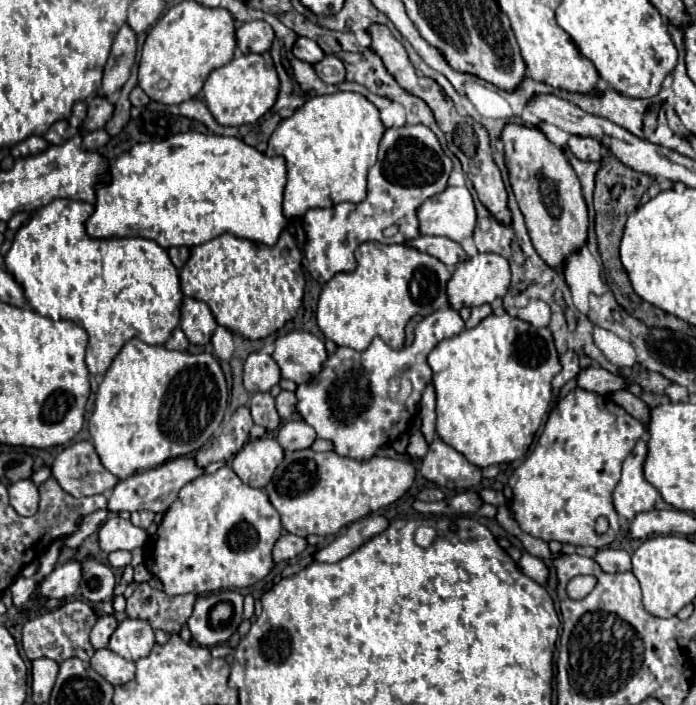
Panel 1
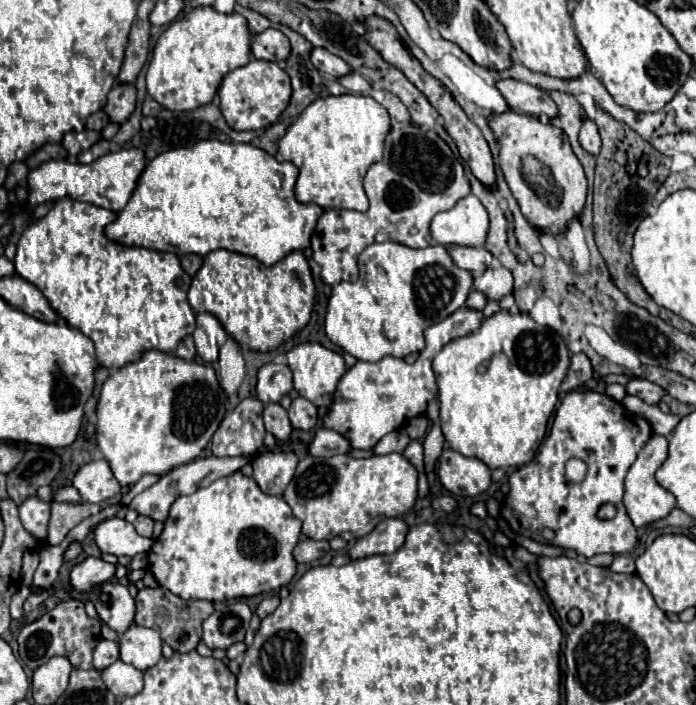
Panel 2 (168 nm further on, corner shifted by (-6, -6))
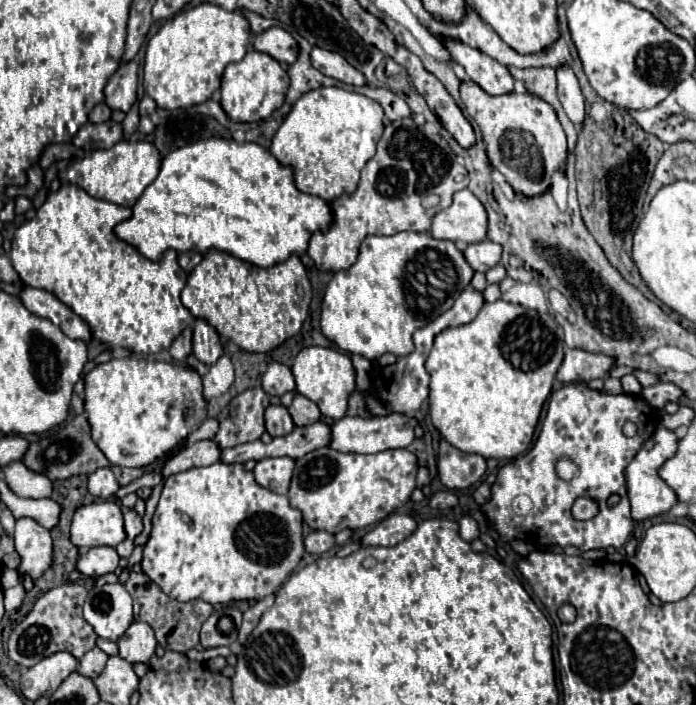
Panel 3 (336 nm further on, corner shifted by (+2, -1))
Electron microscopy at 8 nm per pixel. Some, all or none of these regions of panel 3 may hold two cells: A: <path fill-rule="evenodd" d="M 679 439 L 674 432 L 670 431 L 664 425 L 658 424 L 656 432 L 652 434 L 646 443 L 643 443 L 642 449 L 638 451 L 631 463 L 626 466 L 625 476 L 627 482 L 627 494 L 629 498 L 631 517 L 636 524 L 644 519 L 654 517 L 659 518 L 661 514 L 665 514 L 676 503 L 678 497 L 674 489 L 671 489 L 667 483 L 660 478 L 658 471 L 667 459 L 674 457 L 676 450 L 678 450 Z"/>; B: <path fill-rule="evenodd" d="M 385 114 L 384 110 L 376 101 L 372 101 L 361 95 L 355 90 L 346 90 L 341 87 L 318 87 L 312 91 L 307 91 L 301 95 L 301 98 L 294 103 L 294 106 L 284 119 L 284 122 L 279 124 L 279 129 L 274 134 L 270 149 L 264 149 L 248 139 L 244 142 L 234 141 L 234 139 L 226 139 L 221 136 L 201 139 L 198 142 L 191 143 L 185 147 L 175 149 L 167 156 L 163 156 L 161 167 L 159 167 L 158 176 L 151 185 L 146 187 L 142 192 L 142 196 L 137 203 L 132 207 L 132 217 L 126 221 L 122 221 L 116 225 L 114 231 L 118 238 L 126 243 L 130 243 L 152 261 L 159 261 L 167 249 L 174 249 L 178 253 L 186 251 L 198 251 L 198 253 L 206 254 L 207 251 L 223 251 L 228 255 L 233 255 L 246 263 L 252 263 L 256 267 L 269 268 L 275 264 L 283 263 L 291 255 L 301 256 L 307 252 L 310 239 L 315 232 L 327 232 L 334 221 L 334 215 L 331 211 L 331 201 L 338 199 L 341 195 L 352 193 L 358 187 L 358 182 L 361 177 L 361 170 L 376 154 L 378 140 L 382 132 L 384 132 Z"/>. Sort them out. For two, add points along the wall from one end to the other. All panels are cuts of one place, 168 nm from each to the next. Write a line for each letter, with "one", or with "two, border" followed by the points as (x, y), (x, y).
A: one
B: two, border (269, 149), (281, 164), (291, 169), (294, 184), (300, 190), (321, 196), (330, 202)

